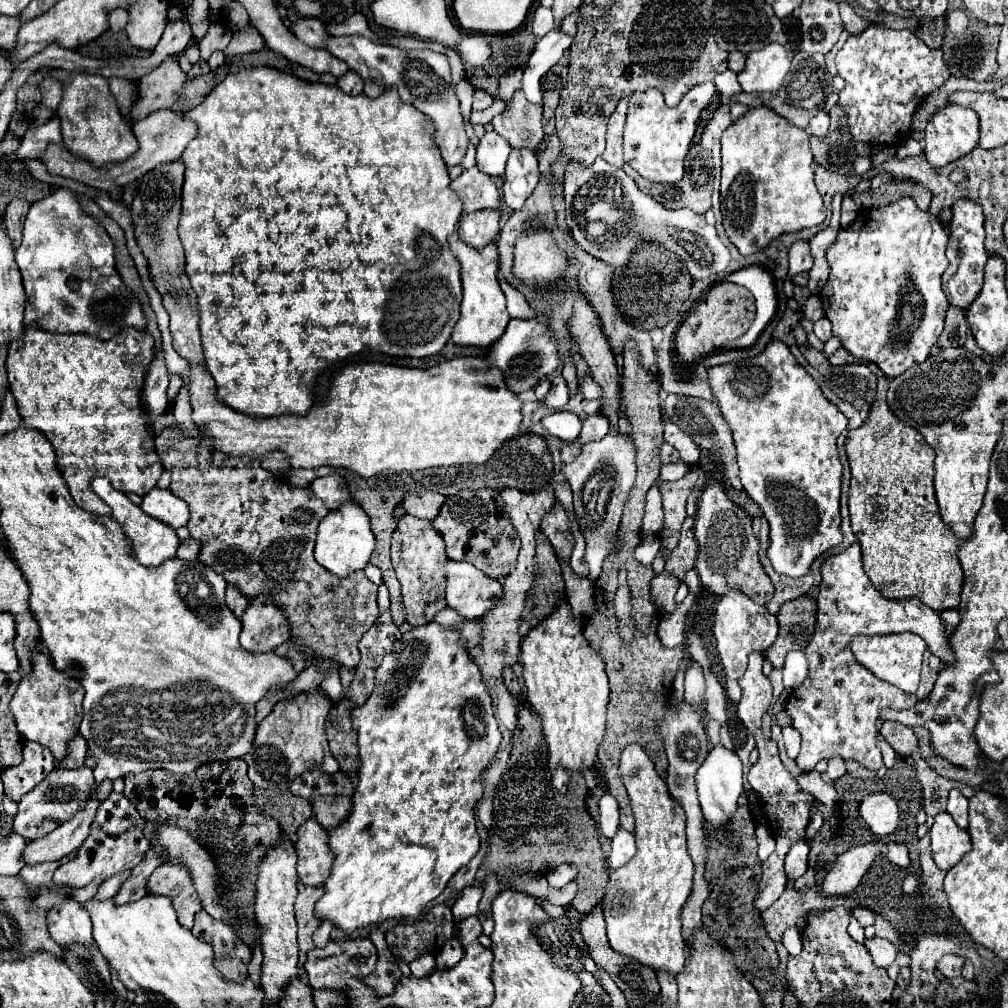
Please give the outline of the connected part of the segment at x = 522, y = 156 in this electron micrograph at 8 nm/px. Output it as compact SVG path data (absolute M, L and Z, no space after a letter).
M512 149L502 185L504 203L510 209L520 209L524 201L532 195L538 179L540 171L534 153L530 149Z

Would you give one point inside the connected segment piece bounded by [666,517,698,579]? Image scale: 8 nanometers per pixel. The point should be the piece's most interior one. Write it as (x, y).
(683, 556)

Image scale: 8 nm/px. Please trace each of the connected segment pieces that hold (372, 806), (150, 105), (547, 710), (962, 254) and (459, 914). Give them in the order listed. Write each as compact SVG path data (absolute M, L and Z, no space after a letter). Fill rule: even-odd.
M436 623L412 627L408 633L402 635L400 641L396 641L394 651L388 653L376 669L376 685L374 685L372 695L368 697L368 701L364 705L354 709L352 719L354 719L354 729L358 731L358 749L360 749L358 785L352 795L352 809L350 809L348 817L338 827L328 829L328 845L334 853L334 863L332 863L330 877L324 883L326 893L316 901L318 921L330 921L334 927L338 927L344 933L354 933L356 929L362 929L362 927L374 929L374 927L380 927L388 919L418 919L422 915L422 911L428 907L428 903L434 901L446 889L452 875L460 867L470 863L470 859L478 853L478 847L480 847L480 839L478 839L476 825L474 825L474 807L482 797L482 783L480 783L482 777L480 775L486 769L486 765L490 763L490 759L494 757L494 753L498 751L498 745L502 739L502 735L498 731L498 721L492 713L492 699L484 687L484 681L480 679L478 667L470 661L468 651L460 643L458 631L446 629Z
M178 55L168 57L138 83L138 99L132 107L134 119L144 119L152 111L170 109L182 91L186 73L178 67Z
M562 601L522 639L520 663L528 689L526 699L542 719L542 731L550 751L548 763L552 769L552 785L564 793L572 771L594 765L598 745L604 737L610 691L602 657L594 653L590 641L582 635L582 623L572 615L568 601Z
M958 199L952 205L952 213L948 243L950 265L942 275L942 289L952 305L966 309L978 297L984 283L984 265L988 259L988 251L984 247L984 215L982 207L970 199Z
M466 887L454 907L452 907L452 913L454 913L454 921L460 923L462 919L466 917L472 917L472 915L478 915L478 903L480 903L480 897L482 897L482 889L480 887Z

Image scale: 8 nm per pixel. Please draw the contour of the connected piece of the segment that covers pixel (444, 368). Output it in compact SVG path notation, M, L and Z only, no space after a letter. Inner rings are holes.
M458 357L440 363L432 369L410 369L386 363L354 363L338 369L330 381L330 395L312 405L306 415L280 415L280 417L250 417L238 413L224 403L216 401L214 379L200 363L190 363L188 383L192 421L202 427L202 435L214 449L228 455L248 455L260 461L274 451L288 455L290 467L316 469L322 465L344 467L360 477L372 477L386 469L418 471L428 467L450 467L460 463L484 463L492 453L510 437L520 433L522 403L518 395L510 393L504 377L496 367L488 369L482 357ZM204 411L214 411L214 419L204 419Z

